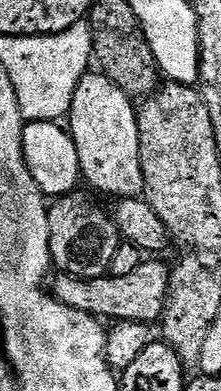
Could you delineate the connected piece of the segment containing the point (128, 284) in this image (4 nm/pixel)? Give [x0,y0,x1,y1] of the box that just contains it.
[53,258,171,324]

